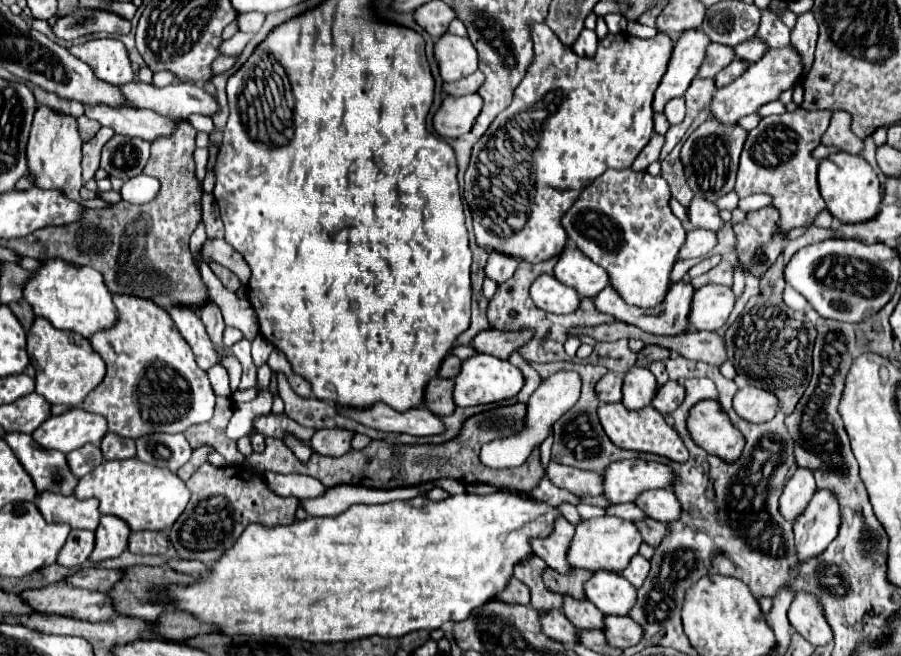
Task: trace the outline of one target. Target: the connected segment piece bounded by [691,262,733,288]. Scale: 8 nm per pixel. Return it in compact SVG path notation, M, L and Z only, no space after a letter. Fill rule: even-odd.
M719 262L717 268L709 270L707 274L703 274L699 278L693 278L691 284L695 288L705 286L705 284L727 284L727 286L733 286L733 262Z

